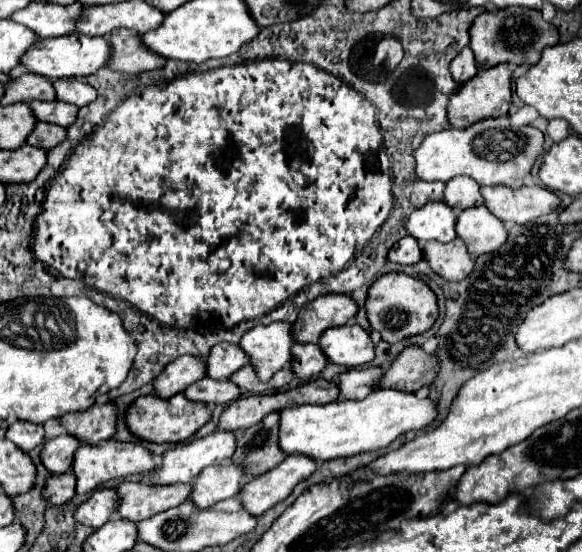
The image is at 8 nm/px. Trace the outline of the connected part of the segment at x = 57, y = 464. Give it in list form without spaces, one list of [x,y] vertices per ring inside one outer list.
[[[63,434],[59,438],[47,440],[43,444],[43,450],[39,454],[43,466],[51,472],[51,474],[65,474],[71,470],[73,464],[73,454],[75,450],[81,446],[81,442],[75,436]]]

